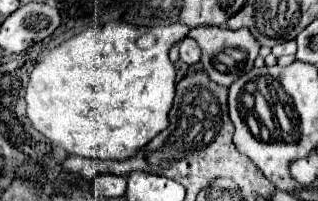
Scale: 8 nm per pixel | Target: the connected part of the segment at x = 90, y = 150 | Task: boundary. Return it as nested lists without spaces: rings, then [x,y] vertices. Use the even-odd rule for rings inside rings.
[[[175,22],[167,26],[153,26],[155,44],[149,50],[137,46],[141,28],[131,24],[105,24],[101,28],[87,28],[69,38],[61,46],[47,52],[33,68],[27,84],[27,118],[51,144],[63,148],[67,154],[99,160],[127,160],[169,126],[169,110],[175,96],[175,66],[169,60],[171,44],[183,40],[189,26]]]

